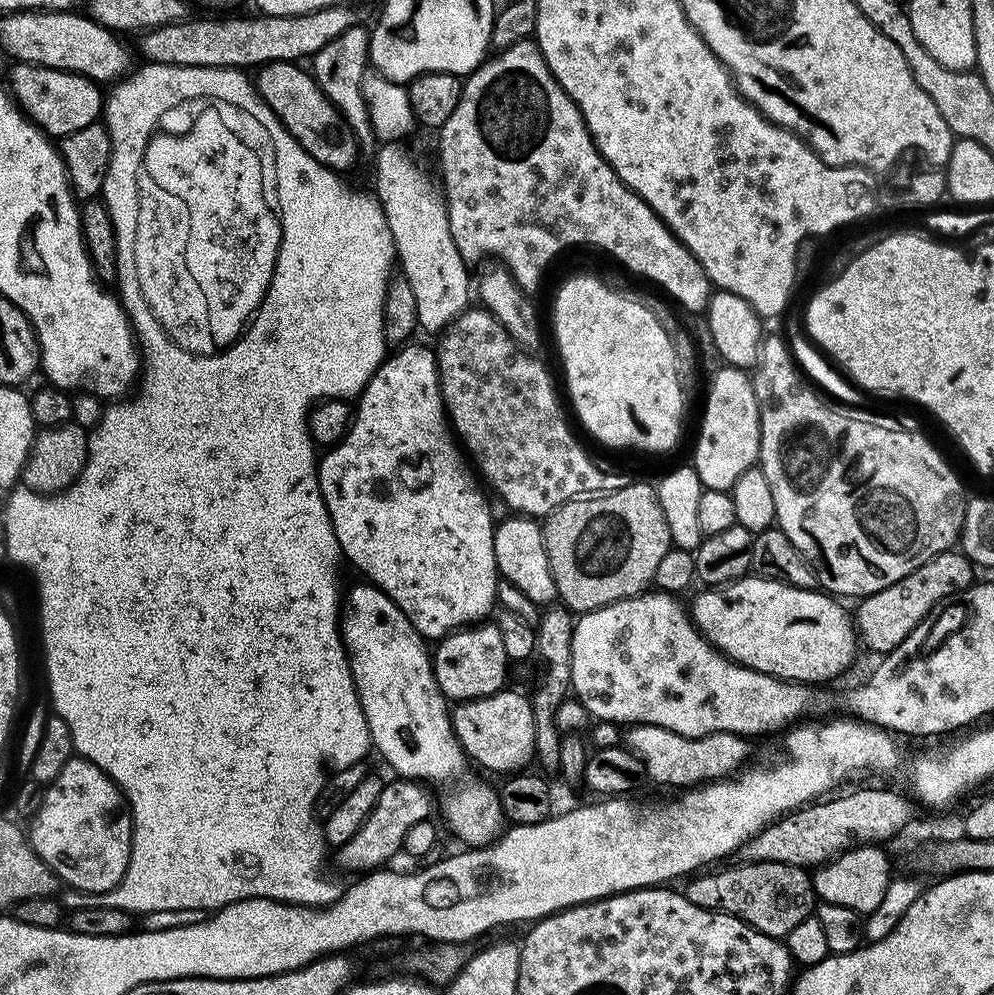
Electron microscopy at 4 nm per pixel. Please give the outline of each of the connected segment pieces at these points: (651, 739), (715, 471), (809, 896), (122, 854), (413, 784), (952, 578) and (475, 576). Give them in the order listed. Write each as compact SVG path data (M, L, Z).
M638 724L627 729L626 744L640 757L647 779L657 780L660 784L684 784L680 786L703 786L713 780L731 777L748 756L748 748L744 745L747 743L732 732L686 738L665 728Z
M720 366L712 376L704 417L696 436L696 453L691 463L705 488L729 491L747 468L757 463L760 454L760 411L749 373L742 368Z
M736 862L733 868L724 868L721 872L710 871L714 870L693 875L689 879L693 880L682 888L682 895L694 902L694 906L730 914L767 936L783 938L790 934L790 930L794 930L802 918L813 915L818 903L816 891L812 889L811 875L798 866L786 866L782 862Z
M76 754L66 766L62 766L62 774L43 789L44 800L40 803L36 815L31 817L32 829L27 829L28 843L50 866L57 881L61 885L69 884L80 892L108 892L119 889L124 880L126 870L130 866L132 853L132 814L120 787L106 775L101 768L94 766L94 762L85 760Z
M392 778L385 783L382 794L378 794L378 802L374 802L374 810L362 822L358 834L350 838L350 842L339 845L335 849L336 860L352 874L367 874L379 869L395 852L399 853L404 846L406 833L414 826L414 822L429 819L434 812L434 796L419 780Z
M949 550L930 558L922 566L918 566L906 578L886 586L880 592L872 592L863 597L854 608L854 623L858 640L872 652L887 654L894 651L914 631L921 627L924 619L936 608L939 600L948 600L955 592L967 593L974 583L972 577L974 565L964 552Z
M405 343L399 350L393 351L396 353L393 356L391 353L380 365L380 369L372 375L370 382L355 401L351 428L348 429L348 433L344 435L344 439L339 444L331 445L325 451L328 453L325 456L323 453L319 457L318 471L322 498L326 502L326 510L330 514L330 522L334 526L334 534L340 543L343 559L347 563L349 560L364 575L361 577L367 578L377 588L381 588L404 611L406 618L412 623L416 632L429 641L436 642L447 636L449 632L475 626L493 615L498 583L496 559L494 558L496 530L494 519L492 520L492 512L488 509L488 500L484 497L485 489L478 483L469 461L467 459L460 460L461 449L450 431L450 424L444 410L444 399L440 393L440 373L436 371L436 353L431 347L423 348L422 345L416 343Z

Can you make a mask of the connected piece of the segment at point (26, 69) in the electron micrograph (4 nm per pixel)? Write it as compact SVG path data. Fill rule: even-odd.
M17 63L12 72L12 84L10 92L20 111L32 121L36 127L47 132L49 137L59 138L70 134L74 130L82 130L82 126L90 126L97 123L102 116L102 92L98 89L97 81L88 80L76 72L63 72L57 68L37 68L35 64Z

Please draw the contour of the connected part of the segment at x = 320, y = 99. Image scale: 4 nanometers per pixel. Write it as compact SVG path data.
M273 60L272 63L263 65L257 71L260 73L256 80L254 76L255 95L279 118L294 142L298 142L298 146L302 146L302 150L306 150L310 158L314 158L325 168L348 168L356 160L357 138L315 79L300 67L299 63L287 60Z

